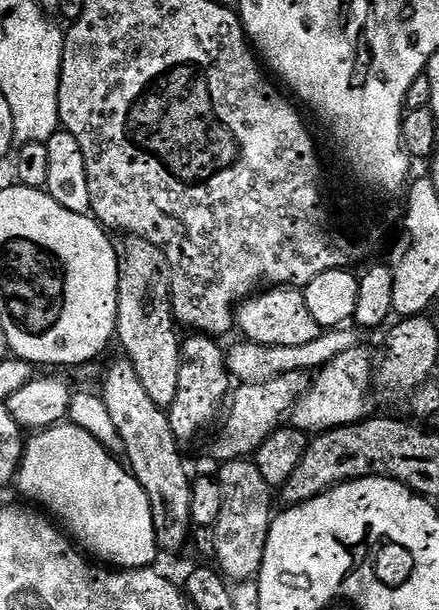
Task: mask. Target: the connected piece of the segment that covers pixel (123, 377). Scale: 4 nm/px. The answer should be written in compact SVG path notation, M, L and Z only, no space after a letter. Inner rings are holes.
M120 361L112 365L102 376L103 391L101 398L113 425L119 430L121 451L127 454L129 470L147 491L149 505L153 509L155 536L164 552L179 551L187 543L193 532L191 522L191 484L192 476L187 476L183 468L183 459L179 456L181 445L173 437L167 411L159 407L145 393L145 385L137 377L133 365ZM107 375L107 376L106 376ZM131 462L131 463L130 463Z

